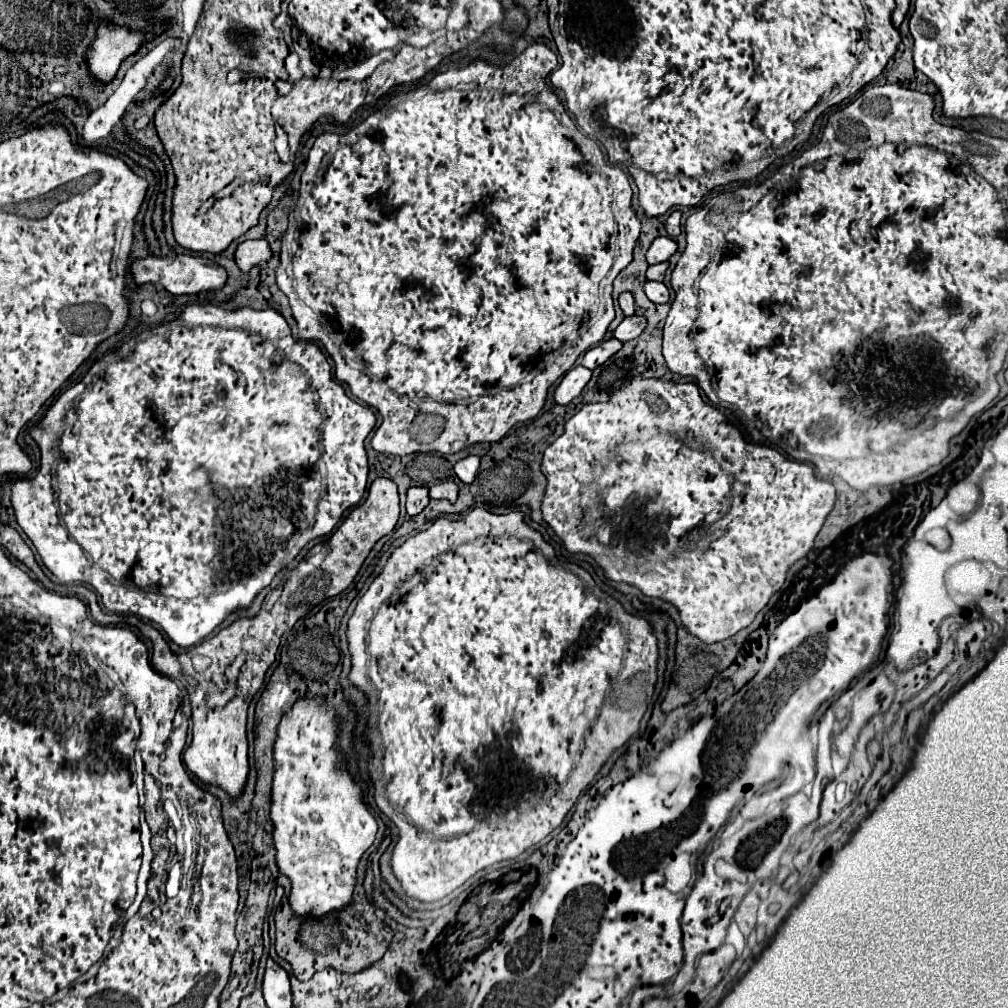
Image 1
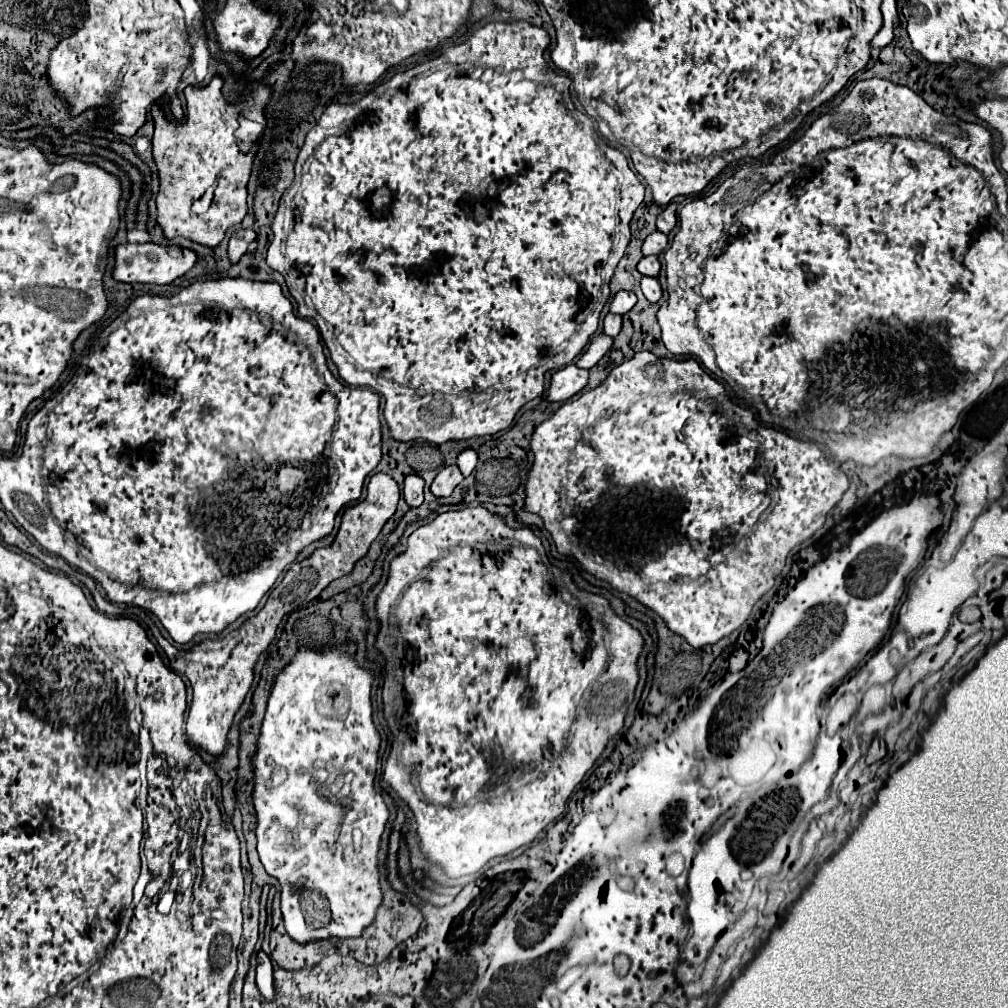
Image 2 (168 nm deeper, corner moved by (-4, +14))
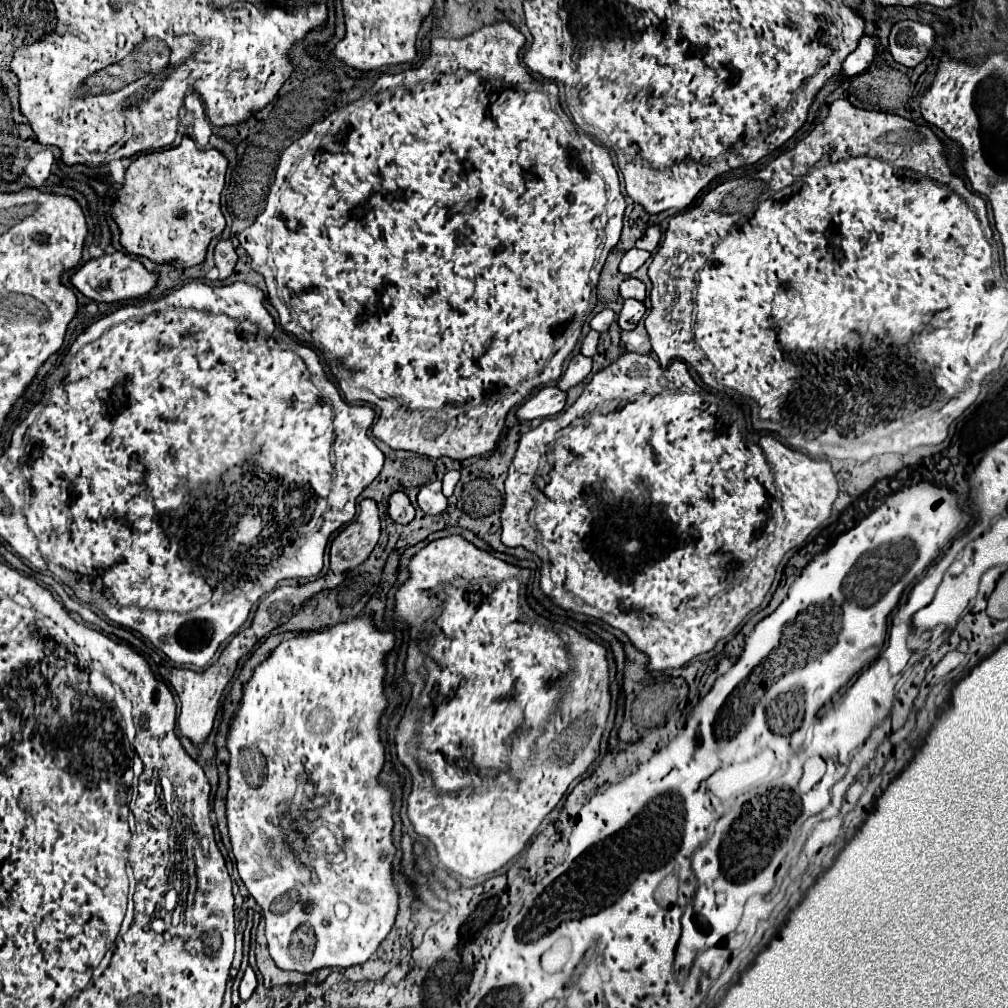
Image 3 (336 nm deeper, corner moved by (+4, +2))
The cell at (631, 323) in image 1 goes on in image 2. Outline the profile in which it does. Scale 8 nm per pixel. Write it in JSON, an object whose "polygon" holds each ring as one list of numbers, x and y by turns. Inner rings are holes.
{"polygon":[[606,314,606,318,604,318,604,332,608,336,616,338,620,334,620,330,622,330,622,318,624,316,620,316,620,314]]}

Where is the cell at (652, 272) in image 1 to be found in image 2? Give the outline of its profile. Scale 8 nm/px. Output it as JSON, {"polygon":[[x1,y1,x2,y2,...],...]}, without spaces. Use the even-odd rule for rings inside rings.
{"polygon":[[644,256,638,262,638,270,644,276,658,276,658,272,660,272,660,258,658,256]]}

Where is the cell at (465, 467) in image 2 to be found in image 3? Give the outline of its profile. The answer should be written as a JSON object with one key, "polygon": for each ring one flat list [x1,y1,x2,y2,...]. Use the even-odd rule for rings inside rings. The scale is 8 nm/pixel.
{"polygon":[[450,470,450,472,446,472,446,476,444,476,444,480,442,480,442,494,444,494,446,498,452,496,454,486,456,486,458,480,460,480,460,472,458,472,458,470]]}

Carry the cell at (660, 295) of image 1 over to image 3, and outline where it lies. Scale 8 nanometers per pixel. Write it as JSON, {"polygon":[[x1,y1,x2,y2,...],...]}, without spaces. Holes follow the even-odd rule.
{"polygon":[[624,300,622,310,618,312,618,326,620,330,634,330,638,320,646,314,646,308,642,302,632,302,632,300]]}

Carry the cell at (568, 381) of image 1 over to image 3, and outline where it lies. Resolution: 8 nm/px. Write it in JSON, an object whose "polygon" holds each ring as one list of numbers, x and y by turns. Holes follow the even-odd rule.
{"polygon":[[544,386,542,390,538,390,538,394,534,394,528,402,524,402,516,410,516,418,534,420,534,418,556,416,558,412,562,412,564,404,566,404,566,392,556,390,554,386]]}

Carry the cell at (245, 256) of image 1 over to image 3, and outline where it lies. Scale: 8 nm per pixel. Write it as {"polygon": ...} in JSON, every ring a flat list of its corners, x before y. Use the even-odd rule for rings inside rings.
{"polygon":[[220,240,216,244,214,260,216,260,216,266,220,270,220,280,226,280,234,272,234,266,238,262,238,254,236,254,236,250,234,250,230,240]]}

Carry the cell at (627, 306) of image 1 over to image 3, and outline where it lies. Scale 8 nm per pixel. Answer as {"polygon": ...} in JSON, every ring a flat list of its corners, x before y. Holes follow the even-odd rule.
{"polygon":[[604,308,604,310,600,310,600,312,590,320,588,326,590,326,592,330,596,330,596,332,606,332,612,322,616,322,616,312]]}

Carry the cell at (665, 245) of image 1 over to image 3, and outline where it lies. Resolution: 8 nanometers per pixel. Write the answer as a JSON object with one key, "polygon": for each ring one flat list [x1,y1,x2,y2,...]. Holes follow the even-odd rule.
{"polygon":[[632,248,632,250,628,250,628,252,624,254,624,258,622,258,618,270,620,270,622,274,630,276,630,274,636,272,636,270,638,270,638,268,648,260,648,258,650,258,650,252,644,252,644,250]]}

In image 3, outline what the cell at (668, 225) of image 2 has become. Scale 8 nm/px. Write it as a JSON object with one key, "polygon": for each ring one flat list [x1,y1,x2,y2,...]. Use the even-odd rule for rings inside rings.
{"polygon":[[650,226,642,238,636,240,636,248,640,250,648,250,648,252,654,252,656,246,660,242,660,228,658,226]]}

